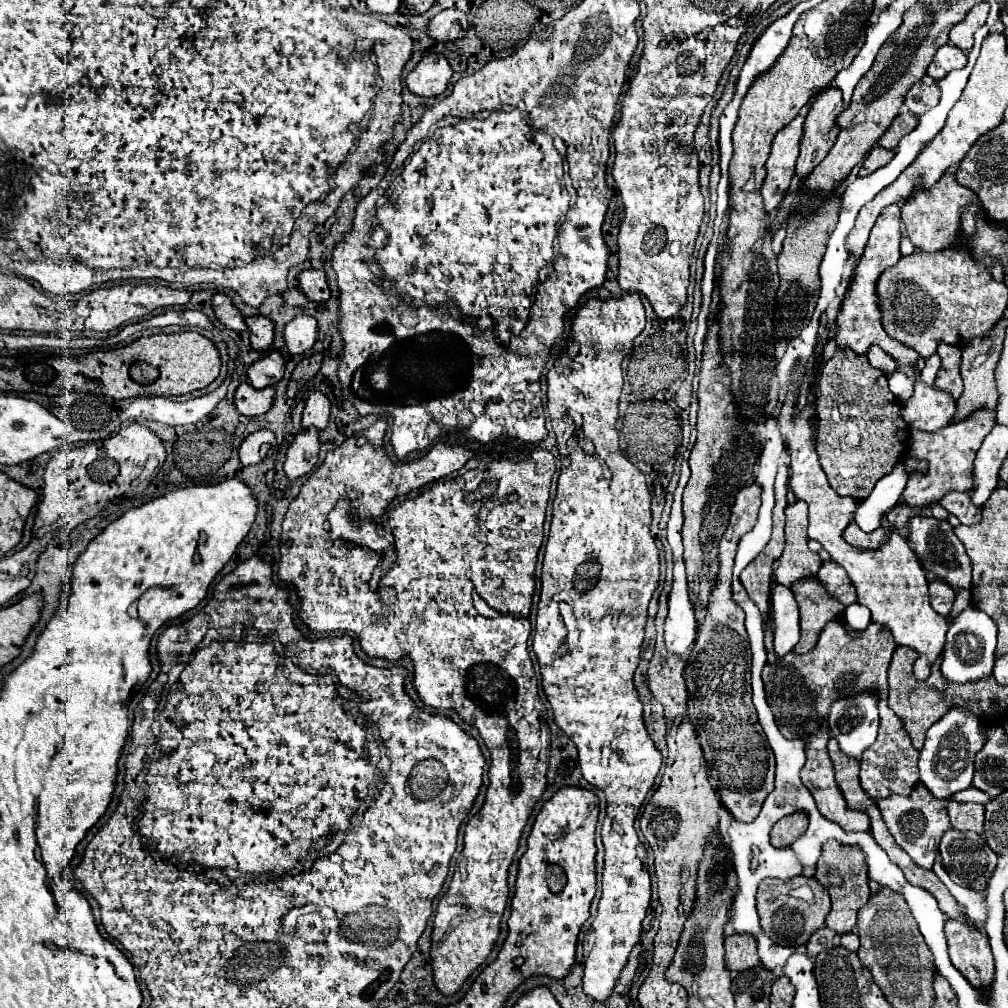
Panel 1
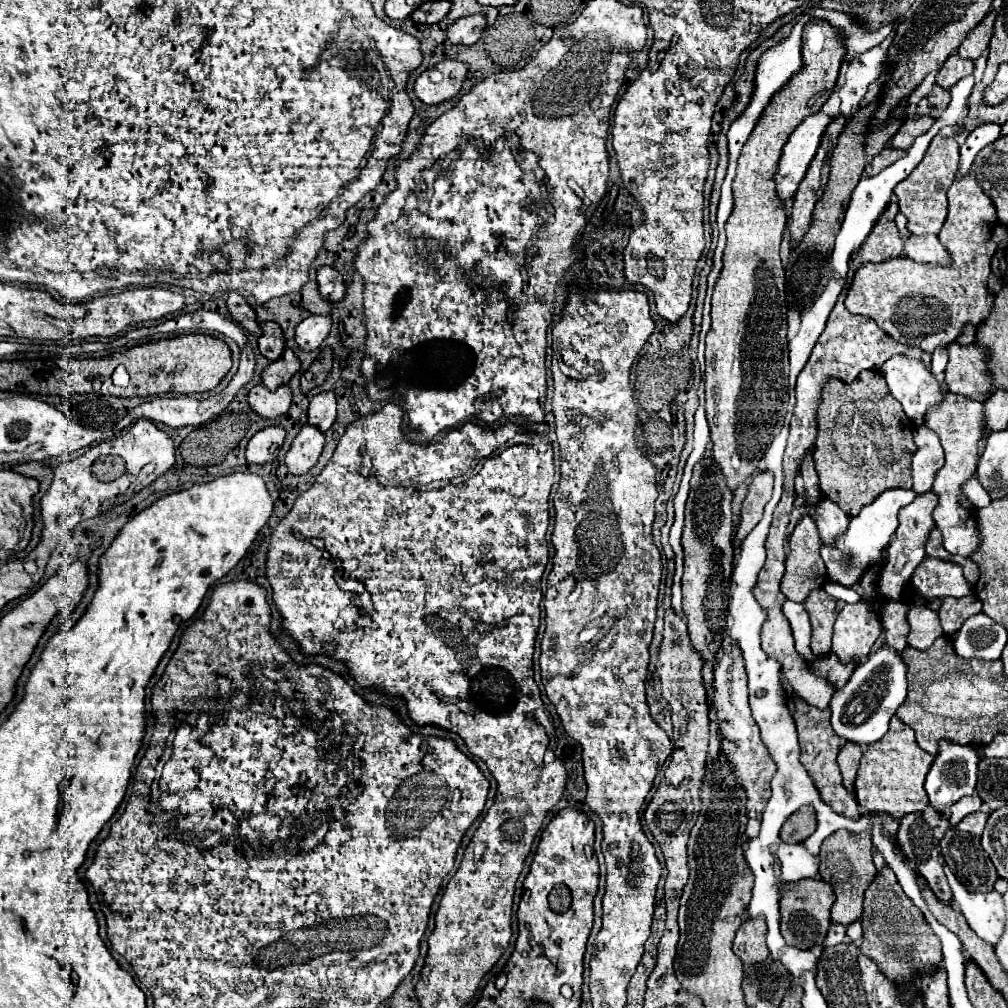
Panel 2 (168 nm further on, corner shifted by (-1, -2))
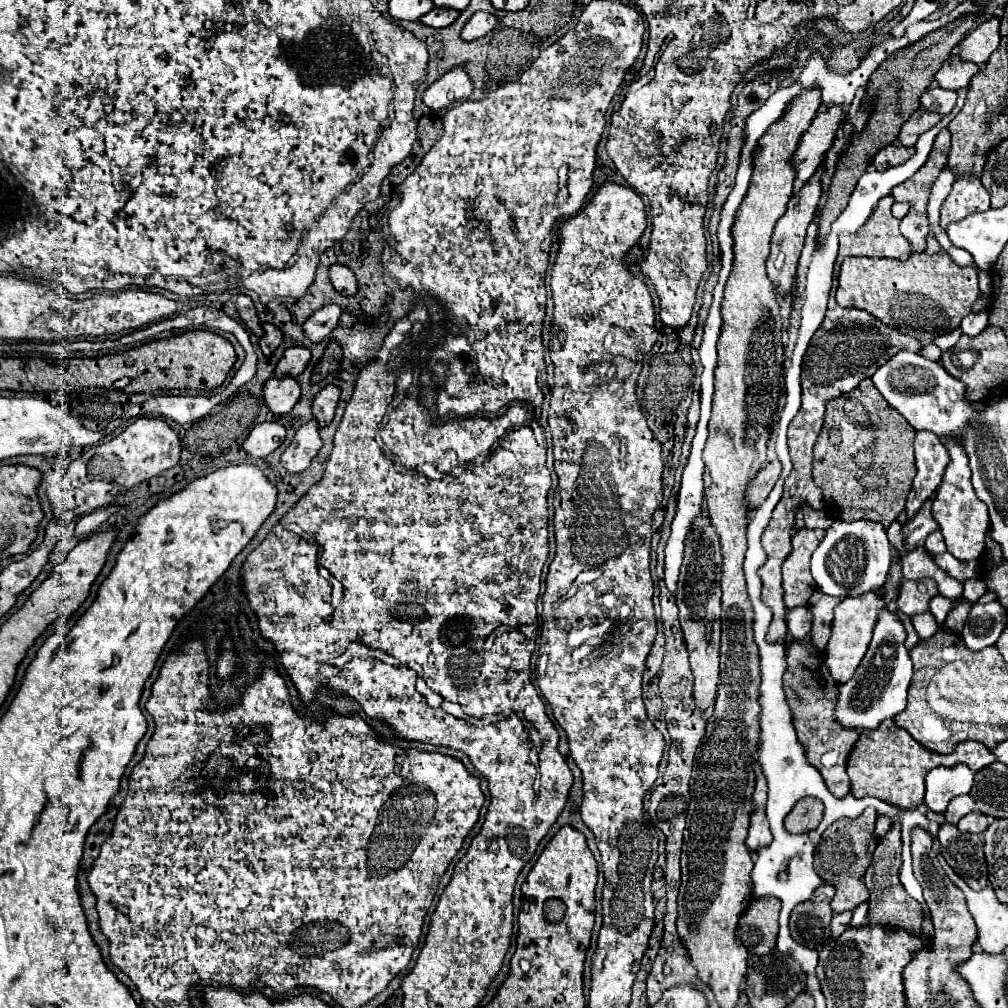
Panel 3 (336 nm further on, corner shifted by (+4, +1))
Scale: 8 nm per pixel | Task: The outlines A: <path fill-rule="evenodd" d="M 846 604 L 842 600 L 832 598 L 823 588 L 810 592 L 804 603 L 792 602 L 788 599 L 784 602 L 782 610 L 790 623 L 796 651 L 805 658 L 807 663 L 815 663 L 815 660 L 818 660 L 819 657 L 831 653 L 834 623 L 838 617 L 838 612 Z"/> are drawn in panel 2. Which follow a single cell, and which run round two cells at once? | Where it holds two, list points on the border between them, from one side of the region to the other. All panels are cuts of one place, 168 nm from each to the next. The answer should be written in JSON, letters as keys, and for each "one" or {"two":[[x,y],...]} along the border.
{"A":{"two":[[803,603],[811,625],[810,648],[819,656]]}}

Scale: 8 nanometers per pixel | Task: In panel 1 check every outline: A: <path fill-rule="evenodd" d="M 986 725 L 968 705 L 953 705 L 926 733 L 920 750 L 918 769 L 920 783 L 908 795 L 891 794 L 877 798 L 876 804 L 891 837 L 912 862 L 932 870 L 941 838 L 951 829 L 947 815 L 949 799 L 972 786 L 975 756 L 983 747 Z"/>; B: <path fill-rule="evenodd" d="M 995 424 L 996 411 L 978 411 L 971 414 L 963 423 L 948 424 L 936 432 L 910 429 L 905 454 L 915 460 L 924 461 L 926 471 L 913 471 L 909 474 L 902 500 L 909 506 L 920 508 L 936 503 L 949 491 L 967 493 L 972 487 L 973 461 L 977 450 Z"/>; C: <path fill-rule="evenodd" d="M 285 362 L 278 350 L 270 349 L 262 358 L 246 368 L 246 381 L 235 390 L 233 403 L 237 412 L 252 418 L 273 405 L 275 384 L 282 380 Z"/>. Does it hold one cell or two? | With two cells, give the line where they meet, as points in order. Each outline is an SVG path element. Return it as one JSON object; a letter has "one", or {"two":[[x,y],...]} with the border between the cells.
{"A":{"two":[[920,783],[936,797],[948,799]]},"B":"one","C":{"two":[[246,381],[258,388],[266,385],[274,386]]}}

